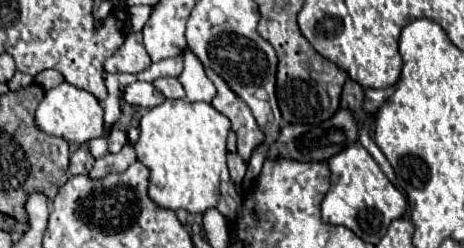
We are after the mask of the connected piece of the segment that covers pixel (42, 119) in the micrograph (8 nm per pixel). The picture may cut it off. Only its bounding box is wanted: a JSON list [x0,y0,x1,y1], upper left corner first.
[36,82,104,144]

